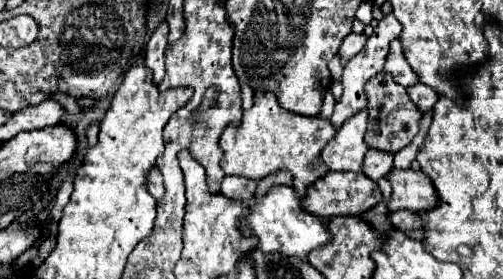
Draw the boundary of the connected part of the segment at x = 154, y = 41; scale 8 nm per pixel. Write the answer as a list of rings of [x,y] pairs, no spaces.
[[[163,20],[155,32],[151,34],[147,46],[145,46],[145,64],[147,68],[153,70],[153,78],[155,78],[155,84],[159,84],[165,76],[165,58],[163,58],[163,52],[167,48],[167,34],[169,34],[169,24],[167,20]]]

